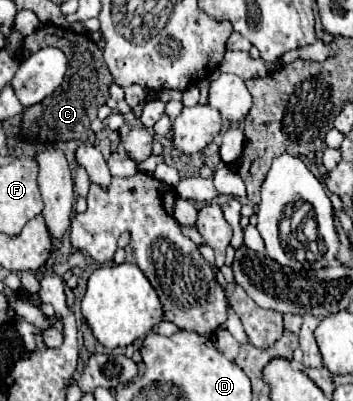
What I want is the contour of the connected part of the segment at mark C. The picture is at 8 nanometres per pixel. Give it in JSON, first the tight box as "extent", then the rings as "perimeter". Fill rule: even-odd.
{"extent":[19,26,113,144],"perimeter":[[[43,26],[31,36],[23,38],[21,50],[37,50],[43,46],[57,46],[65,50],[69,58],[69,70],[67,78],[49,98],[43,102],[25,108],[23,120],[19,126],[19,138],[23,142],[67,142],[67,140],[81,140],[87,144],[93,144],[95,132],[89,128],[91,120],[97,116],[97,110],[101,104],[107,102],[109,96],[109,84],[113,82],[109,68],[103,60],[103,50],[89,38],[81,36],[67,28],[55,28],[55,26]]]}

